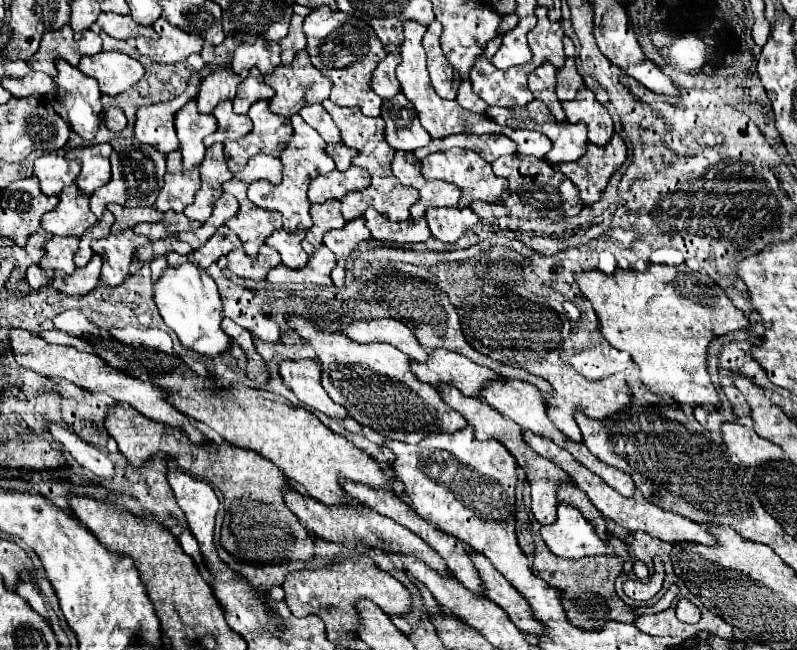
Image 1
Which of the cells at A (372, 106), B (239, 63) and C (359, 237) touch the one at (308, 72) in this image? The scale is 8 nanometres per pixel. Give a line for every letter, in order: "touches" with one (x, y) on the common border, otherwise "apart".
A: touches (318, 68)
B: touches (272, 71)
C: apart

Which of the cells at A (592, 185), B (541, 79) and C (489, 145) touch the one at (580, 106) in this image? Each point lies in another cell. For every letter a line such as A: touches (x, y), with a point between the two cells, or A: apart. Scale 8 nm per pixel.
A: touches (601, 146)
B: touches (564, 111)
C: apart

